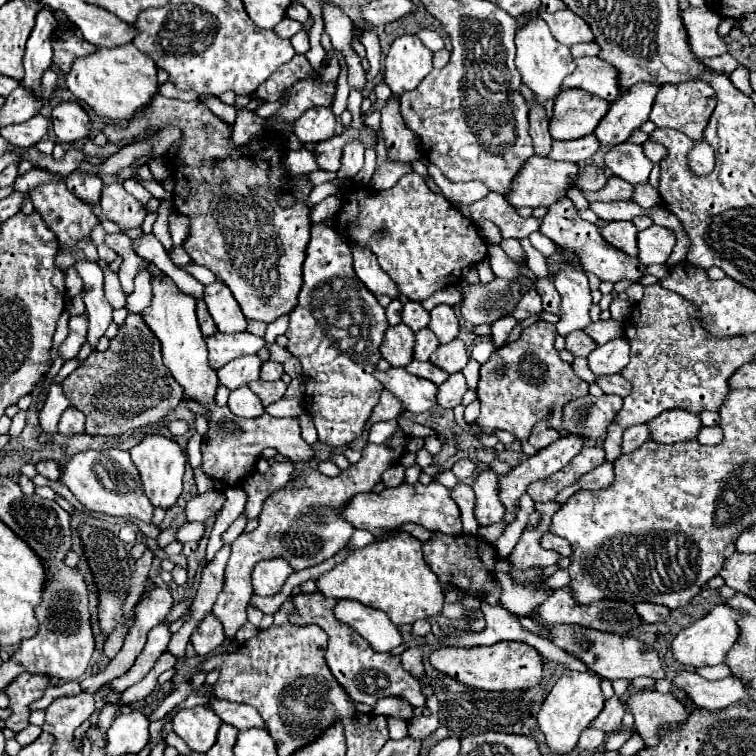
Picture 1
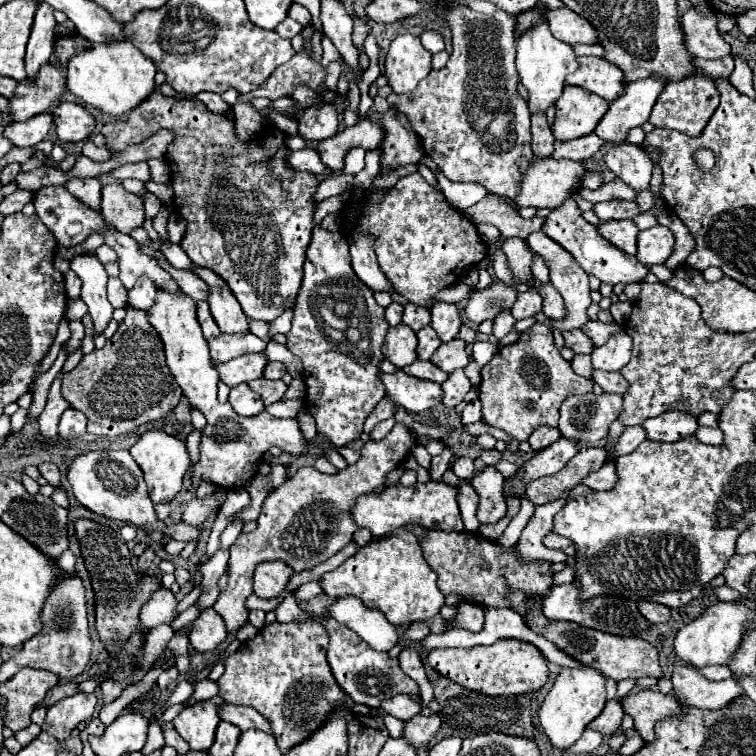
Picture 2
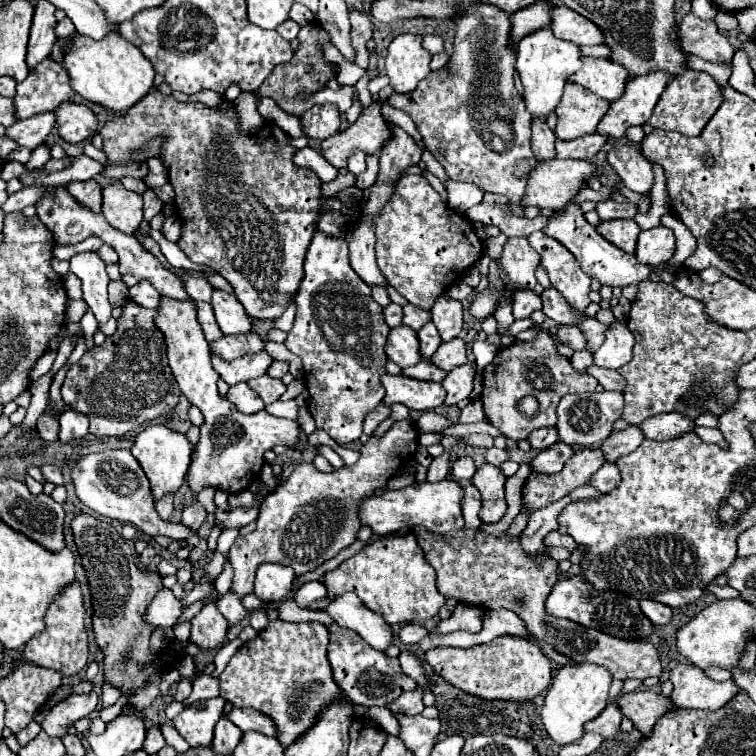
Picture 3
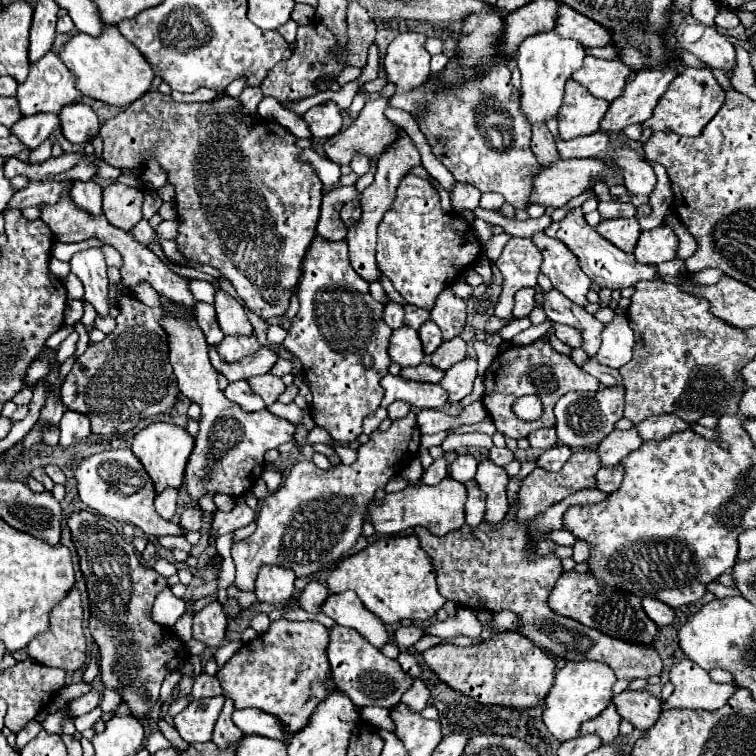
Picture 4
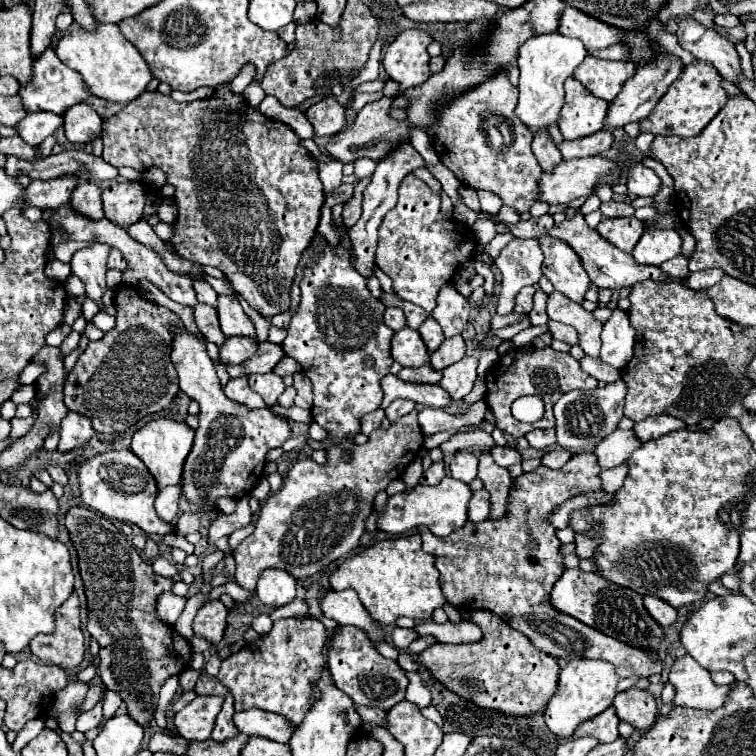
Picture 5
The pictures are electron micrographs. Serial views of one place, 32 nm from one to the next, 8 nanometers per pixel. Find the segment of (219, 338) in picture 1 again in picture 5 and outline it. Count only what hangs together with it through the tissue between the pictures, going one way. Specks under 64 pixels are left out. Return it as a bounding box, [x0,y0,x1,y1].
[220,338,258,366]

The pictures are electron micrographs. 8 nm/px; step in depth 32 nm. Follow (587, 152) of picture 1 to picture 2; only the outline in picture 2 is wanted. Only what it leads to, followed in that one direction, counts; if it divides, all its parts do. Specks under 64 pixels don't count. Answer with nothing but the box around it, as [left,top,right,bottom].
[552,134,604,162]

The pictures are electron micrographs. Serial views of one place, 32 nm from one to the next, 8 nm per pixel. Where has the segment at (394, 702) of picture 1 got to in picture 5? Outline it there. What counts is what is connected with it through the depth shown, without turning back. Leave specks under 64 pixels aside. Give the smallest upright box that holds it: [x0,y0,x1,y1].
[406,672,430,708]

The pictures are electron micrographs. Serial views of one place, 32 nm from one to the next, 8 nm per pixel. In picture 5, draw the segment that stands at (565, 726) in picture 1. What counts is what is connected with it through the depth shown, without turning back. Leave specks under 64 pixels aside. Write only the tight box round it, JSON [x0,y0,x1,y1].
[544,658,620,736]

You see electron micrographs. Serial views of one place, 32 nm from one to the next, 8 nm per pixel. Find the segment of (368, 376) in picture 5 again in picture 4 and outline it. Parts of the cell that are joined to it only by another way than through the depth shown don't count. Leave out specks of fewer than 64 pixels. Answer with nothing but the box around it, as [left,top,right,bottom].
[282,236,392,442]

